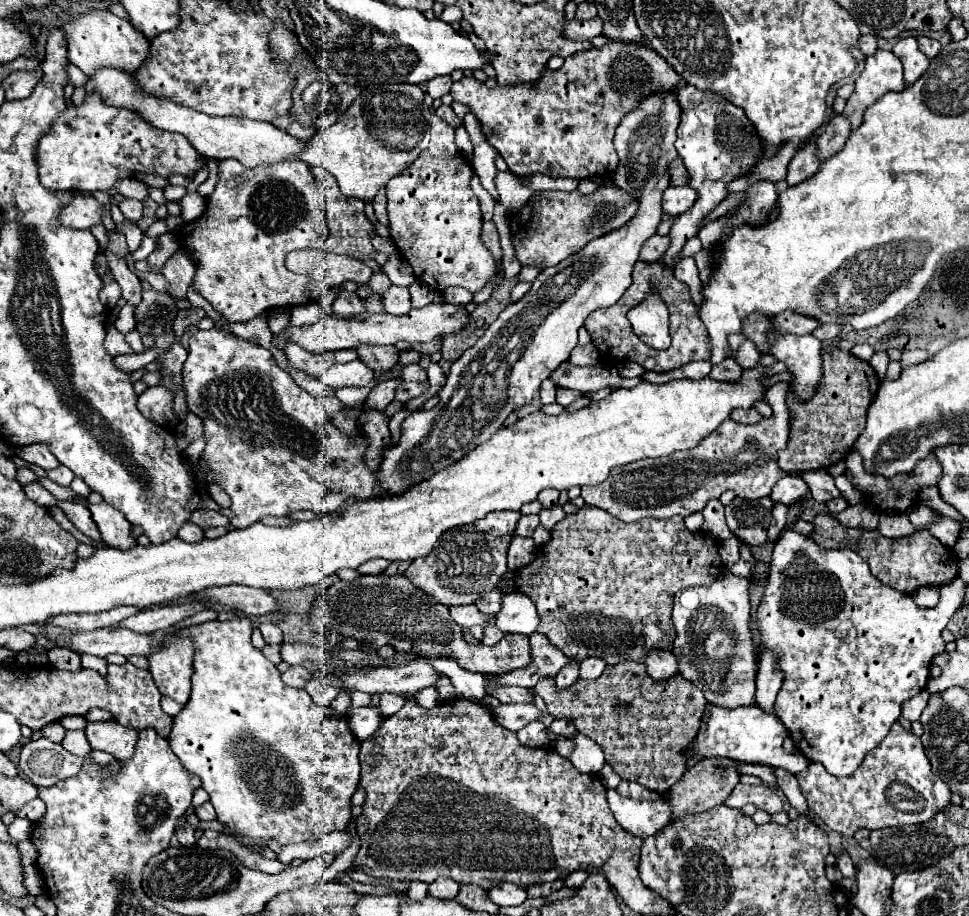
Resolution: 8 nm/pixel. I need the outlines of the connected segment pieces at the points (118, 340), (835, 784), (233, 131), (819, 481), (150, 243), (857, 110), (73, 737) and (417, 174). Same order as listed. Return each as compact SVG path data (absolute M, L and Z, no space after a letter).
M108 328L104 346L106 346L106 352L112 354L112 356L118 356L118 354L132 354L132 352L134 352L134 350L126 344L124 336L122 336L116 328Z
M897 721L888 736L864 756L860 768L852 776L836 778L828 774L822 764L810 762L804 772L796 774L796 778L810 810L830 830L842 836L854 836L860 828L880 830L928 822L950 804L952 796L950 788L932 774L920 738L904 730Z
M114 68L98 70L96 76L92 76L92 80L94 80L94 90L104 98L104 102L118 106L118 108L130 108L130 110L142 114L156 128L184 134L190 140L190 144L204 158L210 158L210 160L234 158L234 160L240 160L240 164L244 164L246 168L256 168L260 164L278 164L284 160L296 160L298 152L302 152L302 148L306 144L268 122L254 122L254 120L236 118L236 116L214 118L214 116L190 110L186 106L174 104L170 100L158 100L154 96L144 94L140 90L140 86L132 80L130 74L118 72Z
M824 468L822 470L812 470L812 472L804 472L800 476L808 484L812 500L816 500L816 502L828 502L828 500L840 496L838 488L834 486L834 478Z
M144 235L140 244L140 248L138 248L136 252L132 252L130 256L132 256L132 260L134 260L134 262L136 262L136 260L142 260L142 258L149 256L149 254L154 250L155 247L155 239Z
M878 50L874 56L866 58L864 72L856 80L856 90L848 98L844 116L850 120L852 130L862 124L864 112L886 92L902 92L906 82L902 78L902 64L888 50Z
M70 730L70 732L66 732L66 736L64 736L64 740L62 740L62 746L64 746L68 752L76 754L76 756L86 756L86 754L90 752L88 740L86 740L86 736L84 736L82 730Z
M436 114L430 126L430 146L400 176L386 184L390 238L410 262L418 282L434 290L464 286L470 292L478 292L494 274L494 256L488 254L480 240L482 212L476 194L470 190L472 168L454 144L452 126Z

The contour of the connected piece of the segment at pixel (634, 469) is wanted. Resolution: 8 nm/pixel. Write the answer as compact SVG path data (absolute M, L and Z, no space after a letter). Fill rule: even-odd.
M784 380L768 388L768 404L770 404L772 410L774 410L772 418L762 418L758 424L750 424L750 426L738 424L738 422L734 422L734 420L724 420L724 424L720 424L720 428L718 428L716 432L712 432L708 438L704 438L704 440L702 440L696 448L692 448L692 450L680 450L680 452L674 452L672 456L662 456L660 460L638 460L638 462L626 464L624 468L614 468L614 470L612 470L612 476L608 476L608 478L604 480L604 484L600 484L600 486L584 486L584 488L582 488L582 498L584 498L584 502L586 502L588 506L602 508L602 510L610 512L612 516L620 518L622 522L636 522L636 520L646 518L646 516L650 516L650 518L670 518L670 516L674 516L674 514L678 514L678 516L690 516L690 514L694 514L694 512L702 512L704 506L706 506L712 498L718 498L718 496L726 490L732 490L736 496L746 500L756 500L756 498L768 496L770 490L772 490L772 486L786 474L786 472L780 470L780 466L776 464L778 450L780 450L780 448L786 448L786 442L788 442L788 406L786 406L786 392L788 392L788 382L784 382Z

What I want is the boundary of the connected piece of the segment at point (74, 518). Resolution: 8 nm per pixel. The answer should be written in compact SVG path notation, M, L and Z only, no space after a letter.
M60 500L58 506L64 510L64 514L68 516L68 520L82 532L86 534L88 538L100 542L100 532L96 528L96 522L92 520L88 508L84 508L80 502L74 502L74 500Z

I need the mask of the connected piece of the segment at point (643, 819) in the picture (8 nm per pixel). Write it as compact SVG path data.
M608 790L608 804L616 822L638 838L648 838L660 832L672 818L670 804L658 800L630 800L622 798L616 790Z

